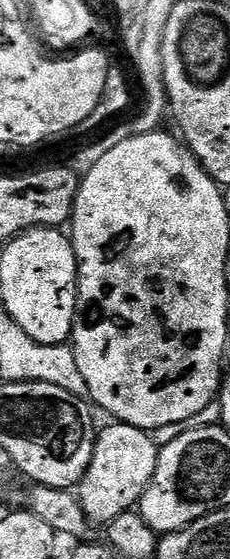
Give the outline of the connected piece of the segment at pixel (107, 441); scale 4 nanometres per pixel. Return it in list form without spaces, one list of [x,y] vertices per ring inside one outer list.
[[[118,421],[110,424],[98,432],[95,441],[95,452],[91,458],[91,464],[82,479],[77,484],[79,504],[85,509],[85,513],[91,519],[92,524],[106,525],[113,521],[113,517],[121,517],[121,513],[132,510],[143,498],[145,489],[150,485],[155,476],[157,461],[159,460],[160,447],[155,444],[154,438],[148,432],[137,429],[128,423]]]

